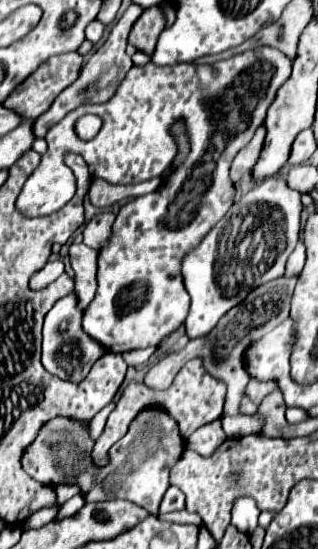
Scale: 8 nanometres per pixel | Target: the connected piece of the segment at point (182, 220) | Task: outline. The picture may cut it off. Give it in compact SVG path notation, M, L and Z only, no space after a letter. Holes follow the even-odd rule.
M256 47L240 55L234 55L226 61L218 61L214 65L188 65L188 63L172 67L158 67L154 63L146 63L142 67L134 65L126 75L126 87L120 87L114 99L102 105L82 105L68 113L60 123L56 123L46 133L48 151L42 155L40 167L30 175L18 197L18 209L22 211L22 215L28 217L50 215L62 209L72 199L76 192L76 180L72 170L62 163L62 155L66 155L68 151L70 153L74 151L84 157L84 161L90 167L92 179L104 179L112 185L142 183L152 177L164 179L164 183L148 197L138 197L136 201L130 201L128 207L126 205L120 207L114 221L112 239L108 247L102 249L102 253L98 255L98 291L94 301L84 311L82 327L90 337L98 339L98 343L102 343L108 351L126 353L150 345L158 347L186 321L190 303L174 303L176 287L170 283L170 279L162 277L178 277L182 253L186 253L190 247L196 247L198 241L202 241L202 237L206 235L206 231L214 227L214 223L218 223L218 219L222 219L222 215L226 215L226 211L230 209L235 195L234 183L228 177L230 163L236 157L236 153L250 143L256 129L264 123L266 111L272 105L278 87L290 77L290 71L292 61L274 47ZM86 113L94 113L102 119L100 133L90 141L82 141L74 131L74 123ZM176 121L184 121L186 125L190 153L178 165L176 171L166 173L174 163L178 149L176 139L170 133L170 127ZM118 277L146 277L146 279L134 279L132 283L124 285L116 295Z

